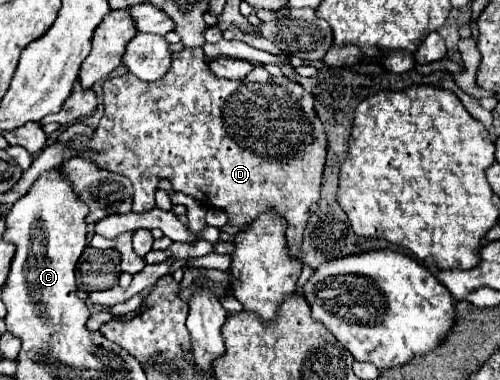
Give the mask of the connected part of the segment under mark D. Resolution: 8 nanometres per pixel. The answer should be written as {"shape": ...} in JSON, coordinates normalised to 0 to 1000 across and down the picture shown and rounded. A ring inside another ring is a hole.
{"shape":[[[366,126],[362,137],[346,142],[342,153],[342,179],[338,189],[310,216],[286,216],[278,205],[270,205],[266,195],[250,195],[238,205],[218,205],[206,216],[206,274],[210,274],[210,300],[198,321],[198,332],[190,337],[190,347],[178,358],[150,358],[142,374],[134,374],[130,384],[154,395],[154,411],[162,411],[166,421],[182,421],[190,426],[198,442],[214,442],[222,453],[238,453],[246,463],[254,463],[266,484],[270,500],[270,521],[266,521],[266,558],[282,563],[310,545],[310,500],[316,487],[316,468],[334,468],[346,489],[346,500],[366,505],[374,516],[386,516],[398,537],[410,537],[414,547],[438,547],[454,563],[462,595],[482,595],[494,600],[510,568],[530,563],[530,558],[550,558],[562,574],[570,574],[574,600],[570,600],[570,626],[574,626],[574,658],[582,679],[594,679],[602,663],[602,637],[606,637],[606,611],[614,595],[614,579],[622,568],[622,558],[634,547],[638,532],[638,511],[642,511],[642,463],[646,463],[646,442],[650,442],[650,416],[654,416],[654,347],[646,337],[646,321],[638,316],[630,284],[626,284],[626,253],[618,242],[606,237],[602,221],[578,211],[574,200],[542,200],[522,168],[514,168],[486,211],[446,211],[434,205],[430,195],[422,195],[418,184],[418,163],[410,153],[406,126]]]}

